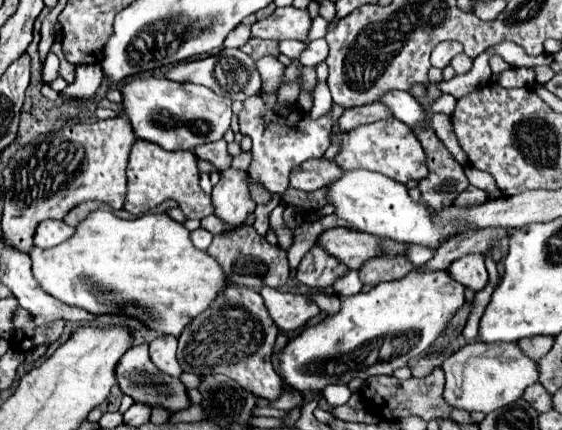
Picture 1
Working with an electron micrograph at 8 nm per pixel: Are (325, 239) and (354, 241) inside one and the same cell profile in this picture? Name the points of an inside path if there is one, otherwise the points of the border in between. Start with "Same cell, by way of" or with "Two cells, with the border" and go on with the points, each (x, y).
Same cell, by way of (340, 237)

